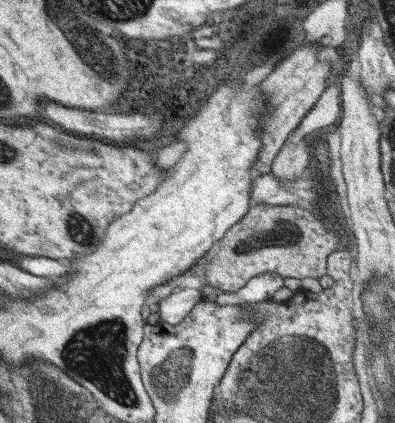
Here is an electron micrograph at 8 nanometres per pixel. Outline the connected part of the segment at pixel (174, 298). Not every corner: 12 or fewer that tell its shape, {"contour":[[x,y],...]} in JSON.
{"contour":[[185,288],[157,302],[159,323],[179,324],[200,299]]}

